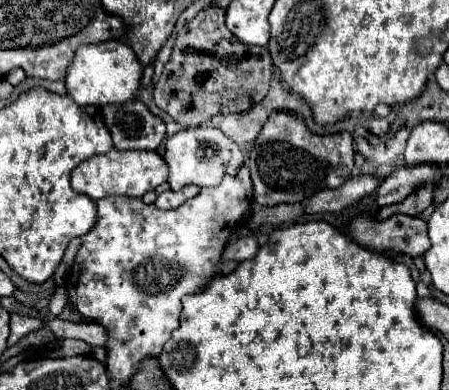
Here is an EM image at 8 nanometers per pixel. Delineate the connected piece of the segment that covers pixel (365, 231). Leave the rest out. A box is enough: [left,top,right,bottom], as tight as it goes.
[351,215,429,257]

